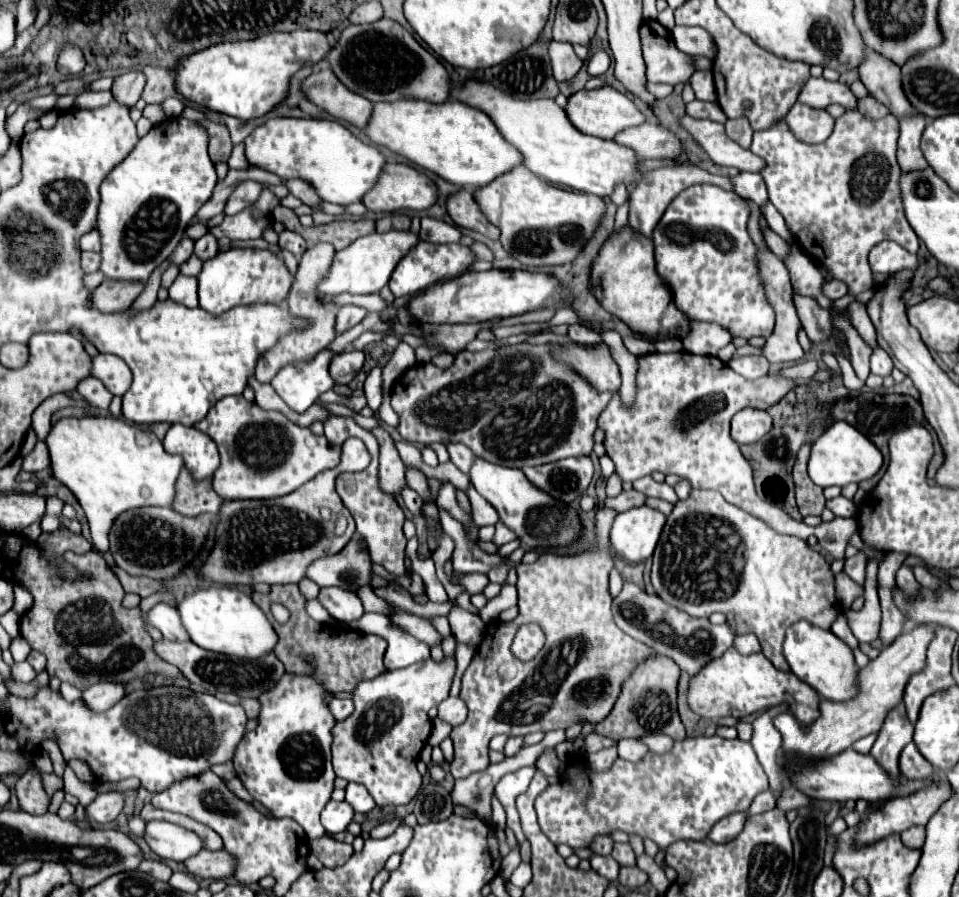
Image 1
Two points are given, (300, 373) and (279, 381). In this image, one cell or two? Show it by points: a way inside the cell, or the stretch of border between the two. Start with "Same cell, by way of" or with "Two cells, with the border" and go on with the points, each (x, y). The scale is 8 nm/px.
Same cell, by way of (292, 386)

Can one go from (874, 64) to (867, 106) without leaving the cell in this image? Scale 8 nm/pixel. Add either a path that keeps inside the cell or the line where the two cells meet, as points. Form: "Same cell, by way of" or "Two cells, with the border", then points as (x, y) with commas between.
Two cells, with the border (868, 95), (873, 96), (874, 98), (876, 98), (876, 100), (882, 102), (882, 104), (885, 104), (885, 107), (888, 107), (890, 113)

